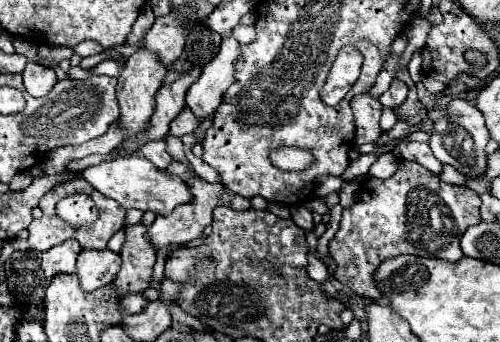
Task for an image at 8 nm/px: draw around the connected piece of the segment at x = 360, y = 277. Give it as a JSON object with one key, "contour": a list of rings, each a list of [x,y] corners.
{"contour":[[[400,160],[392,178],[368,178],[363,183],[358,201],[349,211],[343,209],[340,228],[328,244],[328,252],[338,262],[334,276],[344,288],[358,296],[376,300],[382,294],[376,288],[372,274],[384,260],[412,254],[458,262],[464,256],[460,250],[460,238],[466,228],[480,222],[482,200],[474,190],[444,184],[432,172],[422,170],[424,167],[416,162]]]}

